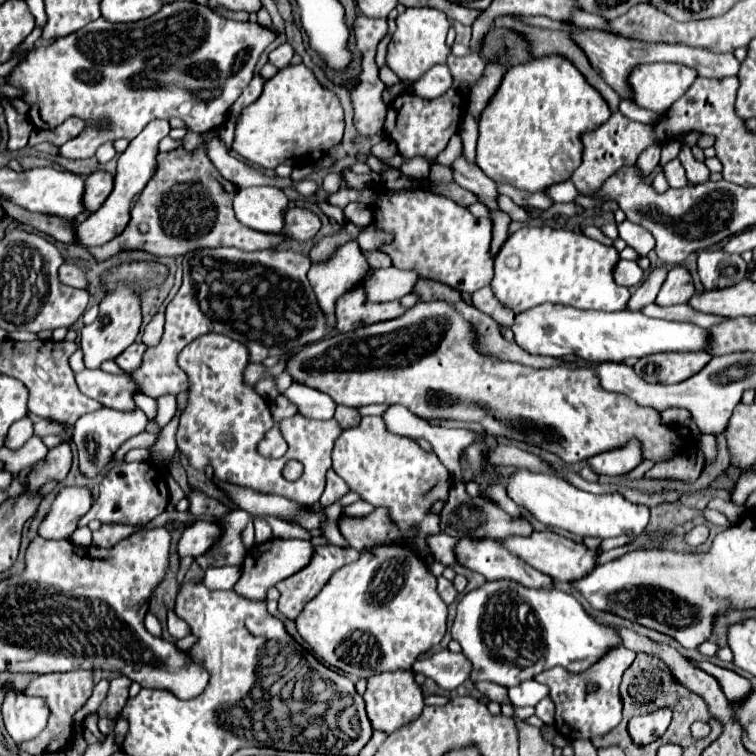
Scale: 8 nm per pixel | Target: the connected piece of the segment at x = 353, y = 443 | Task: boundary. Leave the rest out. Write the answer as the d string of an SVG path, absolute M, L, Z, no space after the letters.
M362 417L358 427L346 429L336 439L332 469L364 501L372 503L374 507L390 509L390 517L400 529L406 531L412 525L418 525L416 543L424 553L428 553L426 535L440 533L438 515L432 515L430 507L438 499L446 501L452 487L452 477L448 469L440 463L436 453L424 451L414 439L390 433L382 417Z

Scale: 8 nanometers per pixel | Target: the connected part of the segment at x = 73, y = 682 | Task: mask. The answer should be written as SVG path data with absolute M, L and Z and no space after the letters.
M78 669L72 673L46 673L46 675L38 675L30 681L30 685L24 689L24 693L46 699L46 703L50 705L50 711L52 711L48 727L40 733L40 739L38 739L38 755L64 751L72 743L72 717L90 699L92 687L94 687L92 671L84 671L84 669Z

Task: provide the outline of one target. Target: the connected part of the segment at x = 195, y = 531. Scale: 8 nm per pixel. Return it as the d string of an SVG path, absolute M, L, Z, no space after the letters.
M206 519L196 521L194 525L186 527L182 537L178 539L176 553L180 557L200 557L206 549L210 549L220 537L220 529Z

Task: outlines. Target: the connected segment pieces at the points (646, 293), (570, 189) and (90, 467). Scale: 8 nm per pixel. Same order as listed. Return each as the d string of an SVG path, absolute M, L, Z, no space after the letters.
M662 265L662 267L652 267L650 273L646 275L646 279L642 281L642 285L638 287L638 291L630 297L630 303L628 303L628 311L640 311L644 305L650 305L654 303L664 279L668 275L668 269Z
M564 181L564 183L556 183L554 187L548 187L544 195L552 203L576 203L576 197L580 197L580 191L574 187L572 181Z
M104 407L104 409L98 409L98 411L94 411L94 413L82 415L82 417L76 421L74 433L72 433L72 441L74 441L76 447L78 447L80 473L82 473L84 477L88 477L88 479L100 475L100 473L104 471L104 467L112 461L112 457L114 457L114 453L118 451L118 447L120 447L126 439L130 439L130 437L142 433L142 431L146 429L146 425L148 425L148 419L146 419L146 415L144 415L140 409L136 409L136 411L132 411L132 413L124 413L124 411L116 411L116 409Z

